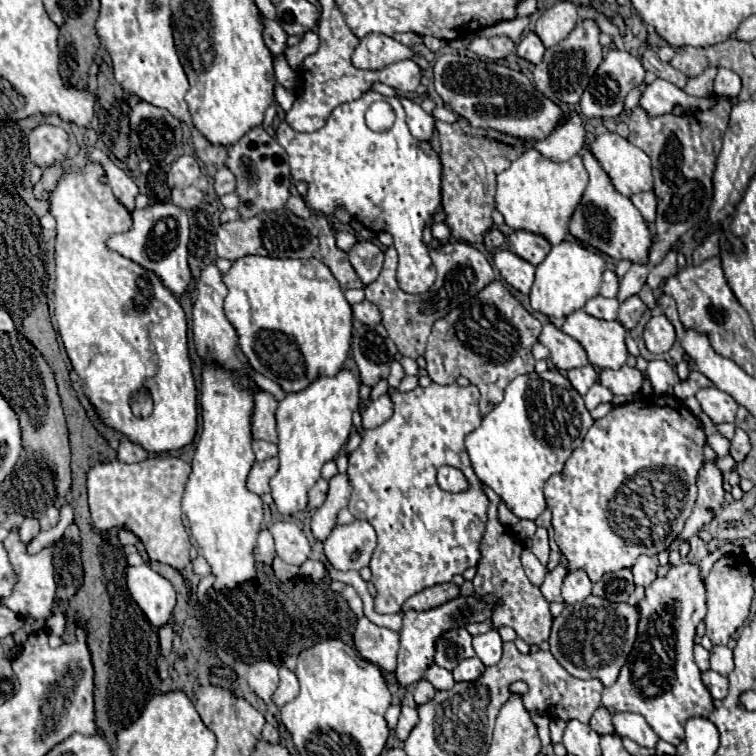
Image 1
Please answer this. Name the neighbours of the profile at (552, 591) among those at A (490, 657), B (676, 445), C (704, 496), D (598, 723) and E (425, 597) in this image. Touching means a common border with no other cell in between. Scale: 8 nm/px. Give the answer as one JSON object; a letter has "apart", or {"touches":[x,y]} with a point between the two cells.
{"A":"apart","B":{"touches":[567,562]},"C":"apart","D":"apart","E":"apart"}

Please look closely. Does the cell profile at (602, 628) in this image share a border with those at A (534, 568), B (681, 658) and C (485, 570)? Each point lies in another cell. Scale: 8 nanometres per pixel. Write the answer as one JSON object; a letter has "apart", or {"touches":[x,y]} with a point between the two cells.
{"A":"apart","B":{"touches":[630,650]},"C":{"touches":[550,628]}}

